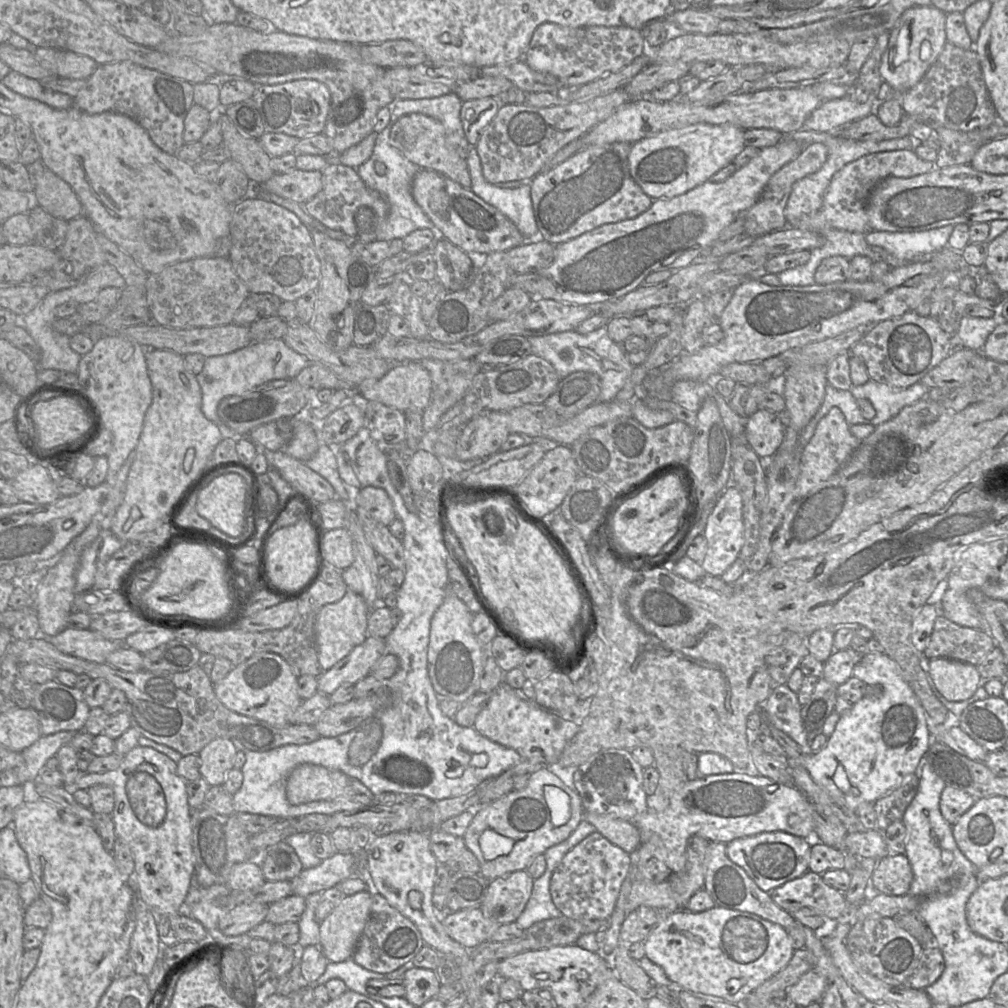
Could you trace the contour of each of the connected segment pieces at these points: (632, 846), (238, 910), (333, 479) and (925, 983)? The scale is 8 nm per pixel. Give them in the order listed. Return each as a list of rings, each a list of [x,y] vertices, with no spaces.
[[[583,812],[582,820],[592,824],[596,831],[628,854],[633,853],[641,845],[641,835],[631,821],[619,819],[612,815]]]
[[[252,902],[233,908],[218,923],[218,929],[226,936],[246,934],[266,921],[269,905]]]
[[[321,443],[316,453],[304,463],[332,485],[338,499],[348,501],[344,482],[338,473],[336,456],[328,445]]]
[[[940,948],[923,949],[919,963],[908,977],[905,986],[924,989],[935,983],[945,969],[945,960]]]

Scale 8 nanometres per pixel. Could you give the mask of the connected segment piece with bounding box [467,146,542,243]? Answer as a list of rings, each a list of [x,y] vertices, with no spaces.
[[[475,146],[467,151],[471,190],[488,204],[508,217],[525,237],[525,242],[542,241],[531,199],[531,182],[517,188],[501,188],[489,183],[483,176],[480,157]]]

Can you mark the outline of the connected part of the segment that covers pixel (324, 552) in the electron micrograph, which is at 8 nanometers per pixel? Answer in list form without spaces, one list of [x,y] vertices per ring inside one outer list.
[[[345,528],[319,531],[318,545],[322,563],[344,570],[354,560],[352,538]]]

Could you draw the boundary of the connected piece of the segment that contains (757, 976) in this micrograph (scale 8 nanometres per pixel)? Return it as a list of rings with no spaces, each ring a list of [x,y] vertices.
[[[714,906],[702,912],[679,909],[666,913],[644,941],[645,956],[660,966],[679,990],[720,998],[733,1004],[742,1004],[746,997],[780,972],[790,962],[795,949],[788,931],[760,916]]]

